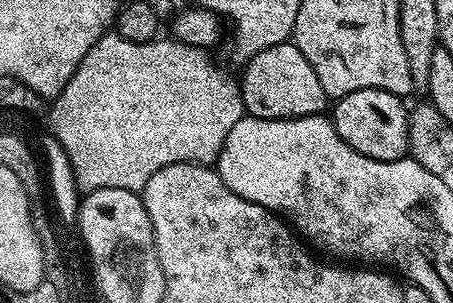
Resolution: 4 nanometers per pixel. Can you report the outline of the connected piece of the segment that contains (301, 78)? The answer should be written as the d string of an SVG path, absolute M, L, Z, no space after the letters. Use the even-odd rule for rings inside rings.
M292 42L277 44L245 61L240 75L242 107L247 113L265 120L290 120L293 116L316 116L327 111L328 97L316 70Z

